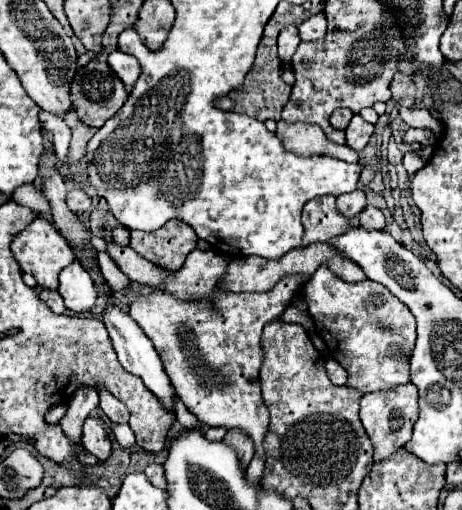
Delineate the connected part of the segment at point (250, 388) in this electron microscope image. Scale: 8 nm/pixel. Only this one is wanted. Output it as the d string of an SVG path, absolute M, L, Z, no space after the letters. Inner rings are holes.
M288 276L276 284L274 290L262 292L262 294L246 294L246 292L230 292L222 286L222 280L216 284L212 298L202 300L180 300L174 294L168 294L162 288L148 288L144 286L138 290L130 302L130 316L136 320L136 324L144 330L144 334L152 340L164 370L176 390L176 394L182 398L186 408L204 424L210 428L222 426L226 430L238 428L244 434L248 434L254 442L254 452L266 460L266 452L262 448L262 440L268 432L268 408L260 396L260 366L262 366L262 328L284 312L290 298L298 288L302 288L302 276Z

